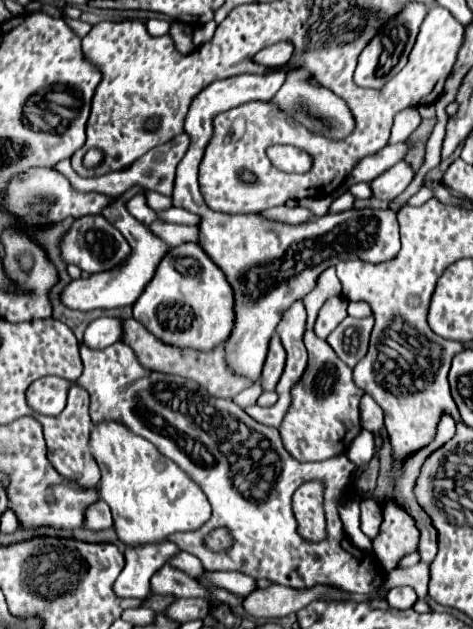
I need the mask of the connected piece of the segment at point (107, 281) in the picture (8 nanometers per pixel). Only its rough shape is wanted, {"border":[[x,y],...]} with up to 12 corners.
{"border":[[141,187],[115,197],[101,215],[133,255],[111,271],[65,285],[69,309],[133,305],[169,247],[123,207]]}

